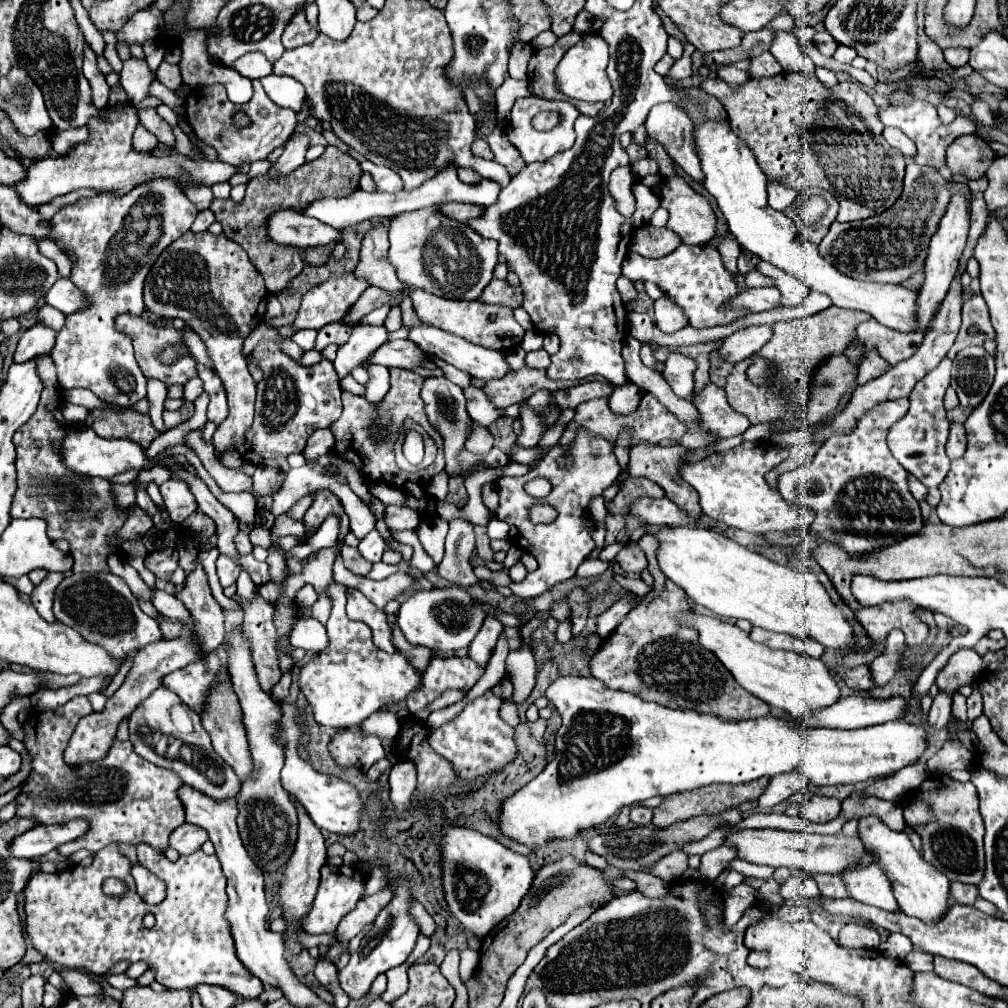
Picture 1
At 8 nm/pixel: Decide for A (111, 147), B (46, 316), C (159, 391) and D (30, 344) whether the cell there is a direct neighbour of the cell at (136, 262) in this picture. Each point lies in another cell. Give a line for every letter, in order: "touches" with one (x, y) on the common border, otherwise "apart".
A: touches (140, 183)
B: touches (63, 323)
C: touches (145, 387)
D: touches (54, 342)

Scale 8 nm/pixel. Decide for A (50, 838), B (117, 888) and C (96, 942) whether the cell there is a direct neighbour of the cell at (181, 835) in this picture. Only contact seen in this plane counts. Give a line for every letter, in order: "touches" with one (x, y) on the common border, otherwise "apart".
A: apart
B: apart
C: touches (190, 853)

